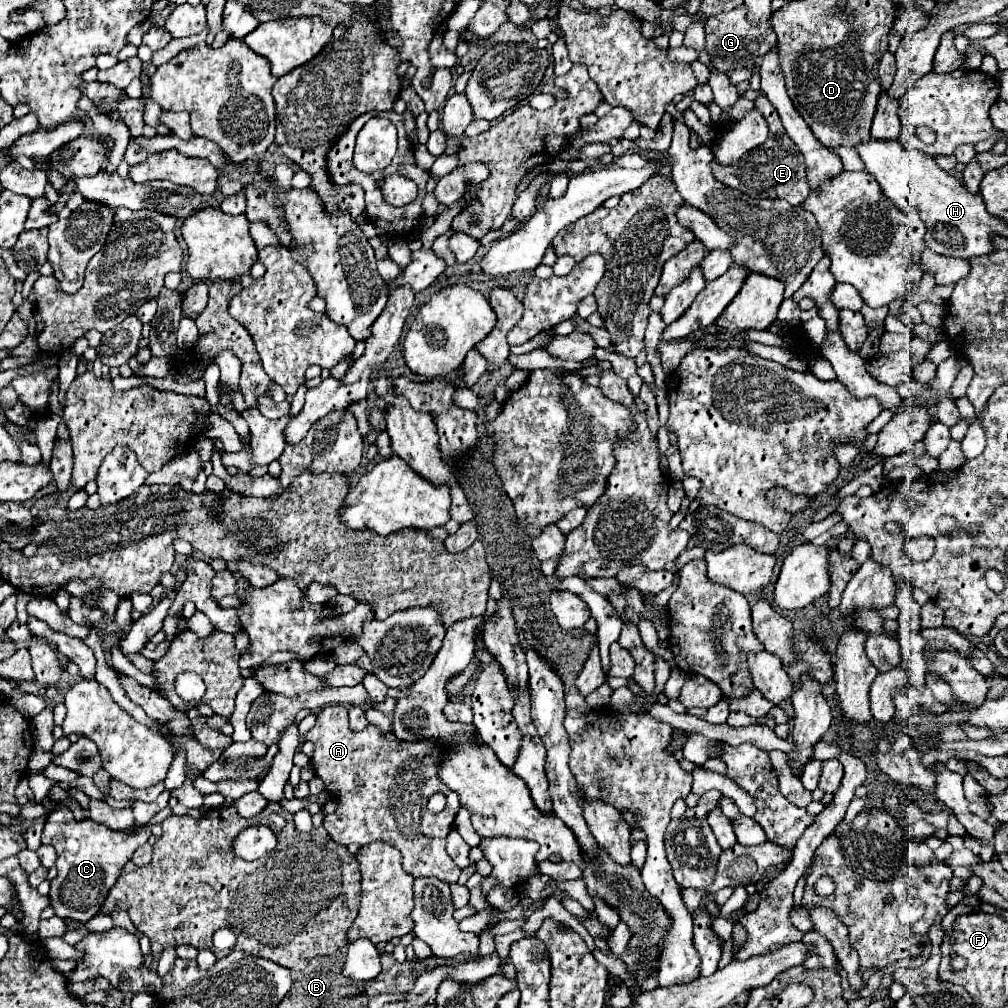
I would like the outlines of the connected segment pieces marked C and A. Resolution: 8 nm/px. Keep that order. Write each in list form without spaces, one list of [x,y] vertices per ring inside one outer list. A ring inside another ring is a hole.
[[[56,802],[54,812],[46,818],[42,844],[50,844],[58,852],[58,876],[50,882],[50,904],[56,916],[86,922],[98,914],[110,886],[118,878],[118,870],[132,858],[132,854],[148,842],[152,826],[136,826],[132,830],[112,830],[94,820],[76,820],[64,802]]]
[[[326,706],[316,714],[316,724],[306,732],[304,740],[314,744],[312,768],[314,774],[324,782],[326,792],[338,802],[338,810],[324,818],[324,828],[330,838],[340,846],[366,846],[370,842],[388,842],[396,846],[404,860],[402,866],[414,878],[434,876],[444,882],[456,882],[460,876],[460,868],[446,852],[446,836],[452,830],[452,822],[460,810],[460,798],[438,778],[438,766],[446,758],[446,748],[436,740],[398,740],[394,732],[380,732],[378,726],[368,724],[364,730],[354,732],[348,728],[346,708]],[[442,792],[446,796],[446,808],[440,814],[430,814],[426,810],[426,802],[432,794]]]

